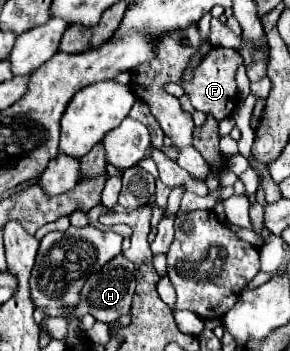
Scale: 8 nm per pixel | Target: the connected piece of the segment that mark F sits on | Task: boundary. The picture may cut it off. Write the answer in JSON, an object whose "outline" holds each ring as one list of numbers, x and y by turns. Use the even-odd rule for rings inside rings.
{"outline":[[214,49,194,71,194,77,184,83,184,93,190,97,190,103,196,111,212,113,216,119,226,119,236,107,236,71,242,65,242,57,234,49]]}

